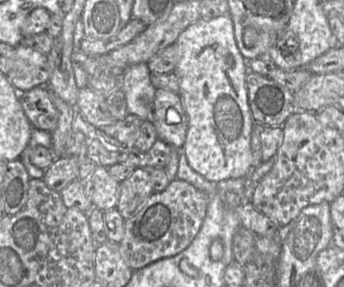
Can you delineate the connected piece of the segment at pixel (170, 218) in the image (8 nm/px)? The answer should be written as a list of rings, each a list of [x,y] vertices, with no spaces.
[[[178,178],[163,191],[154,192],[135,215],[125,220],[125,234],[119,244],[127,265],[135,271],[185,250],[203,224],[208,203],[205,193]]]

